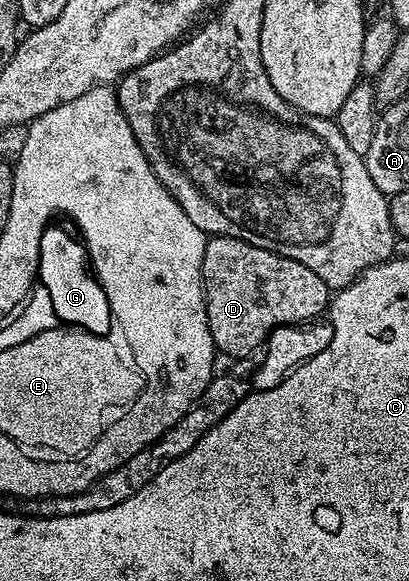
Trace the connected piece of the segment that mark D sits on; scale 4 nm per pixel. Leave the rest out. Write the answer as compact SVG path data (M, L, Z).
M210 236L203 251L201 282L205 288L207 323L211 327L213 348L229 357L249 357L265 345L273 329L284 325L299 325L320 318L328 310L331 290L311 267L303 267L295 259L287 259L275 251L255 247L243 239Z

